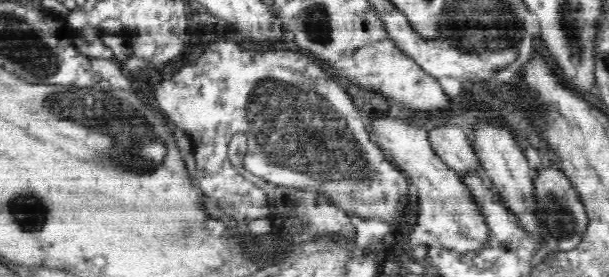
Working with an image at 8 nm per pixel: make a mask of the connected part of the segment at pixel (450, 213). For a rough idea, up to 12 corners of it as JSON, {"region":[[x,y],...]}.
{"region":[[373,117],[370,138],[415,188],[413,246],[481,249],[489,228],[428,129]]}

